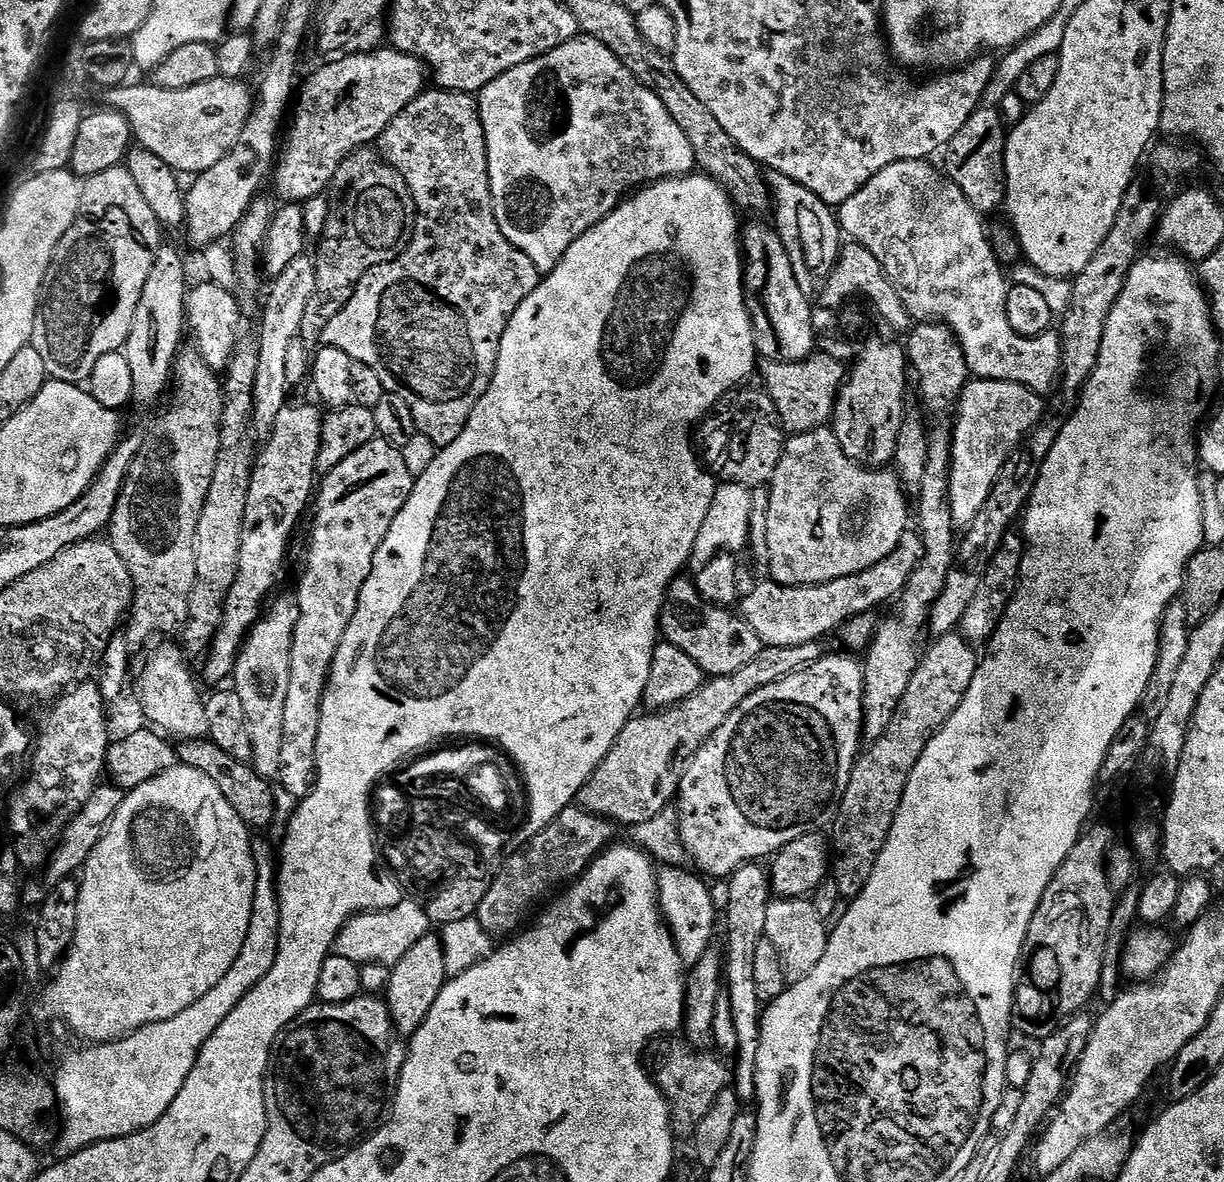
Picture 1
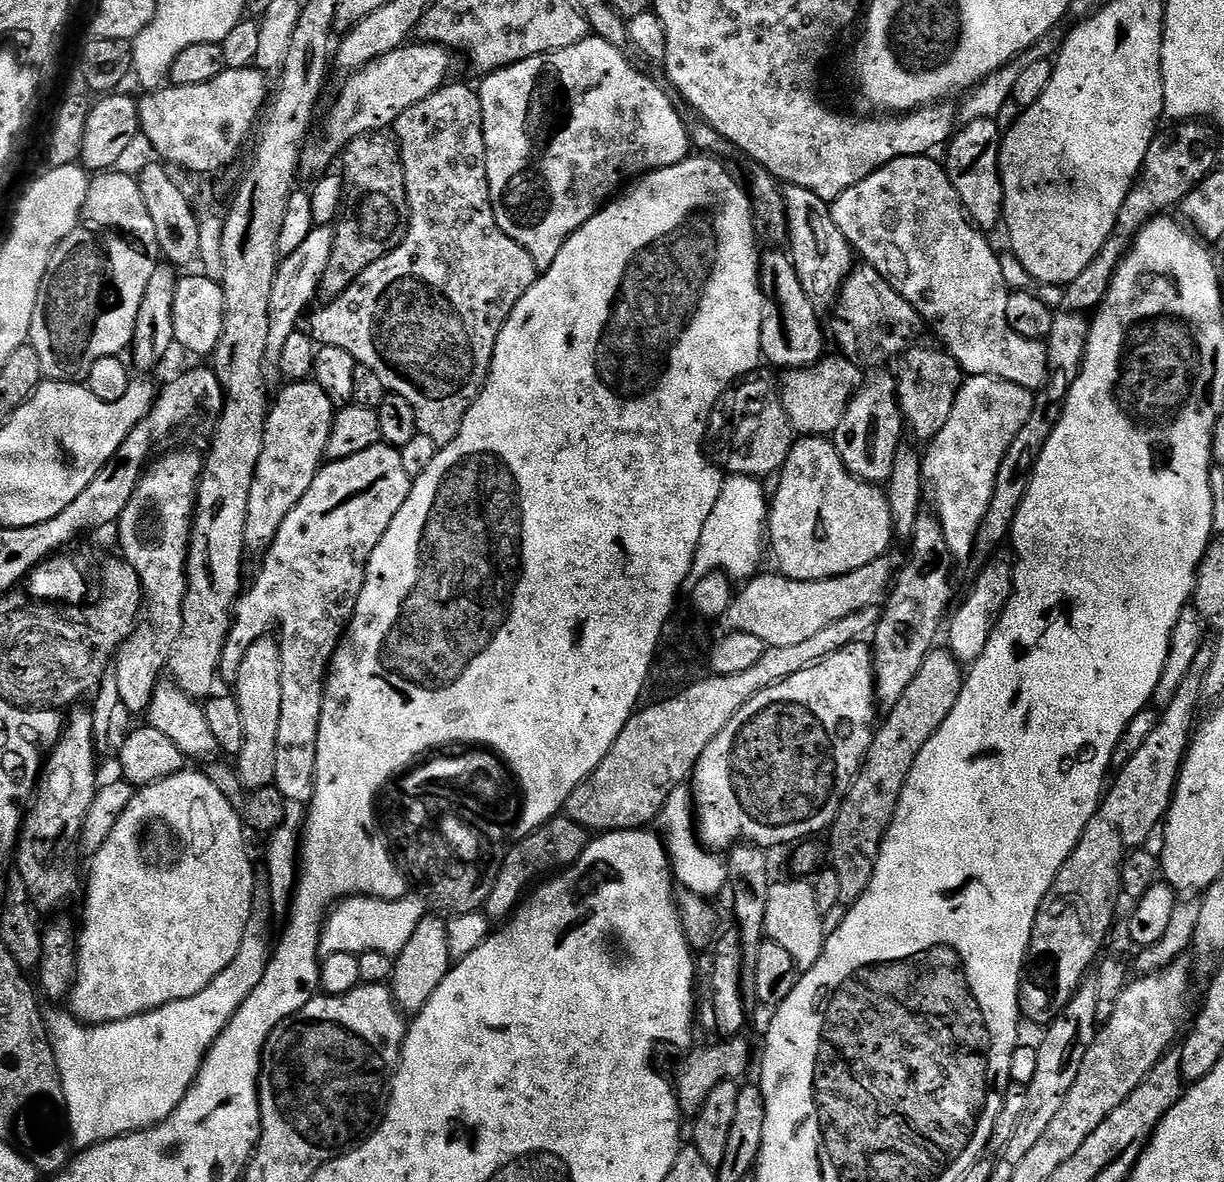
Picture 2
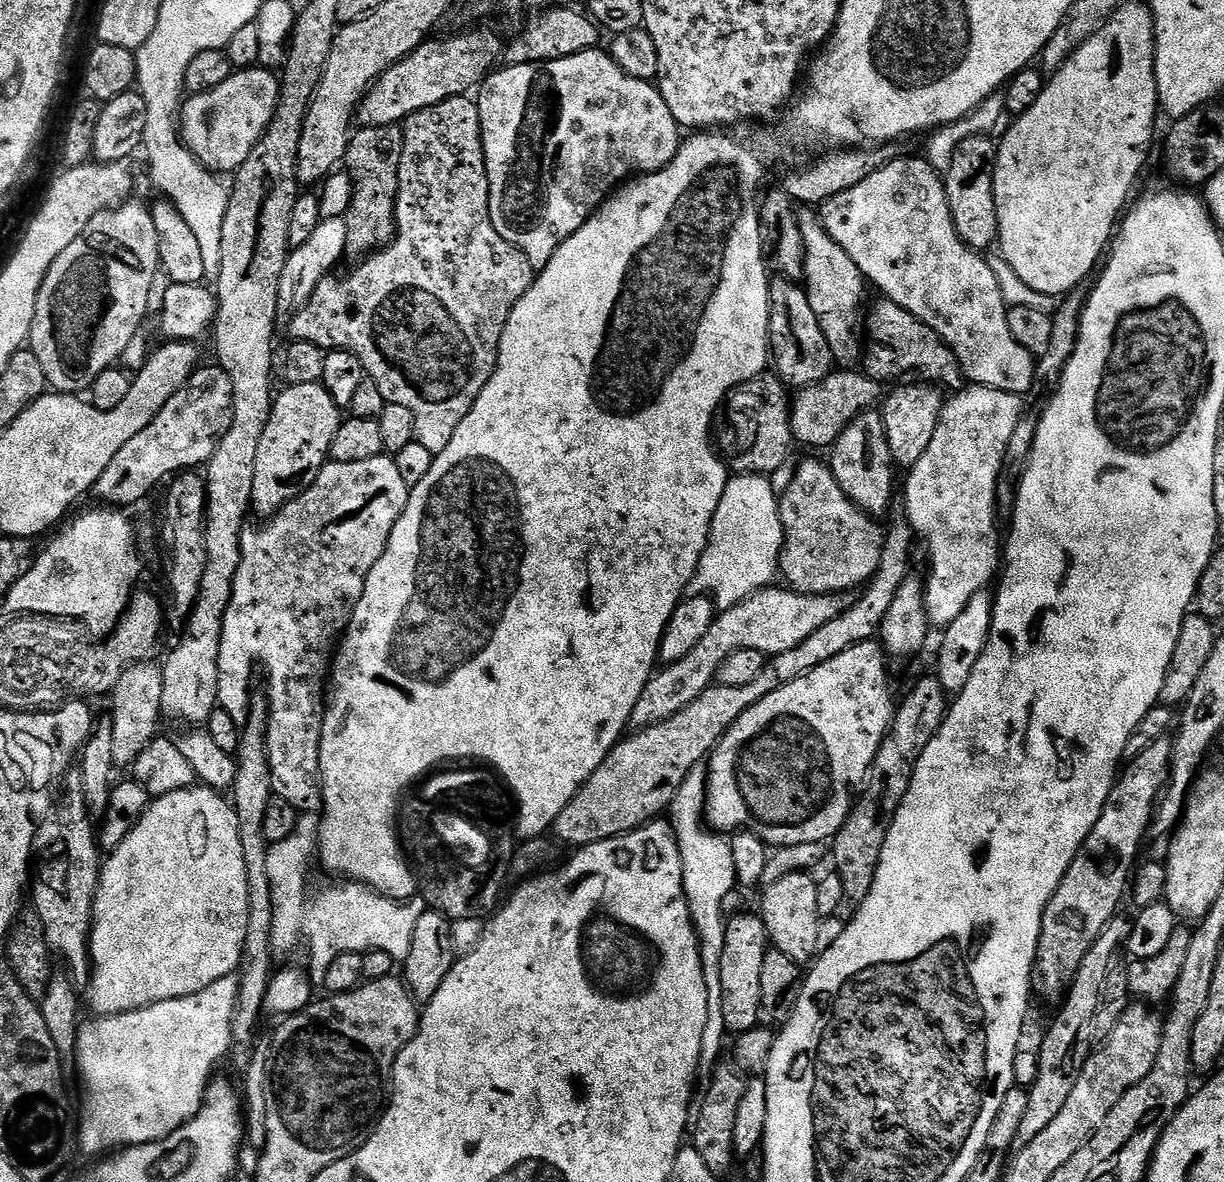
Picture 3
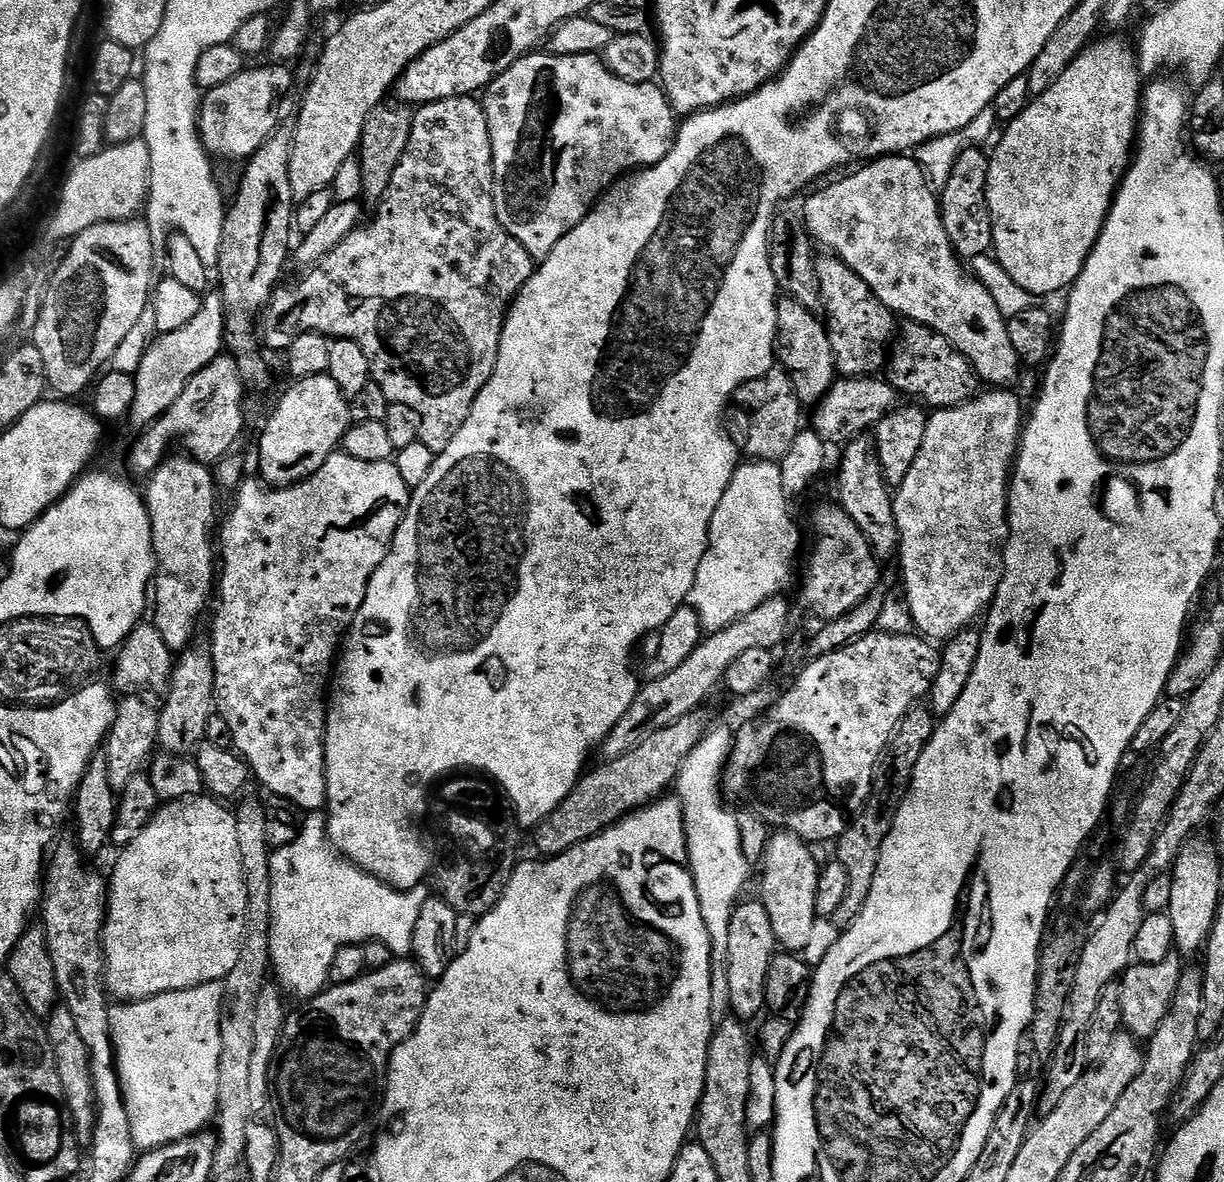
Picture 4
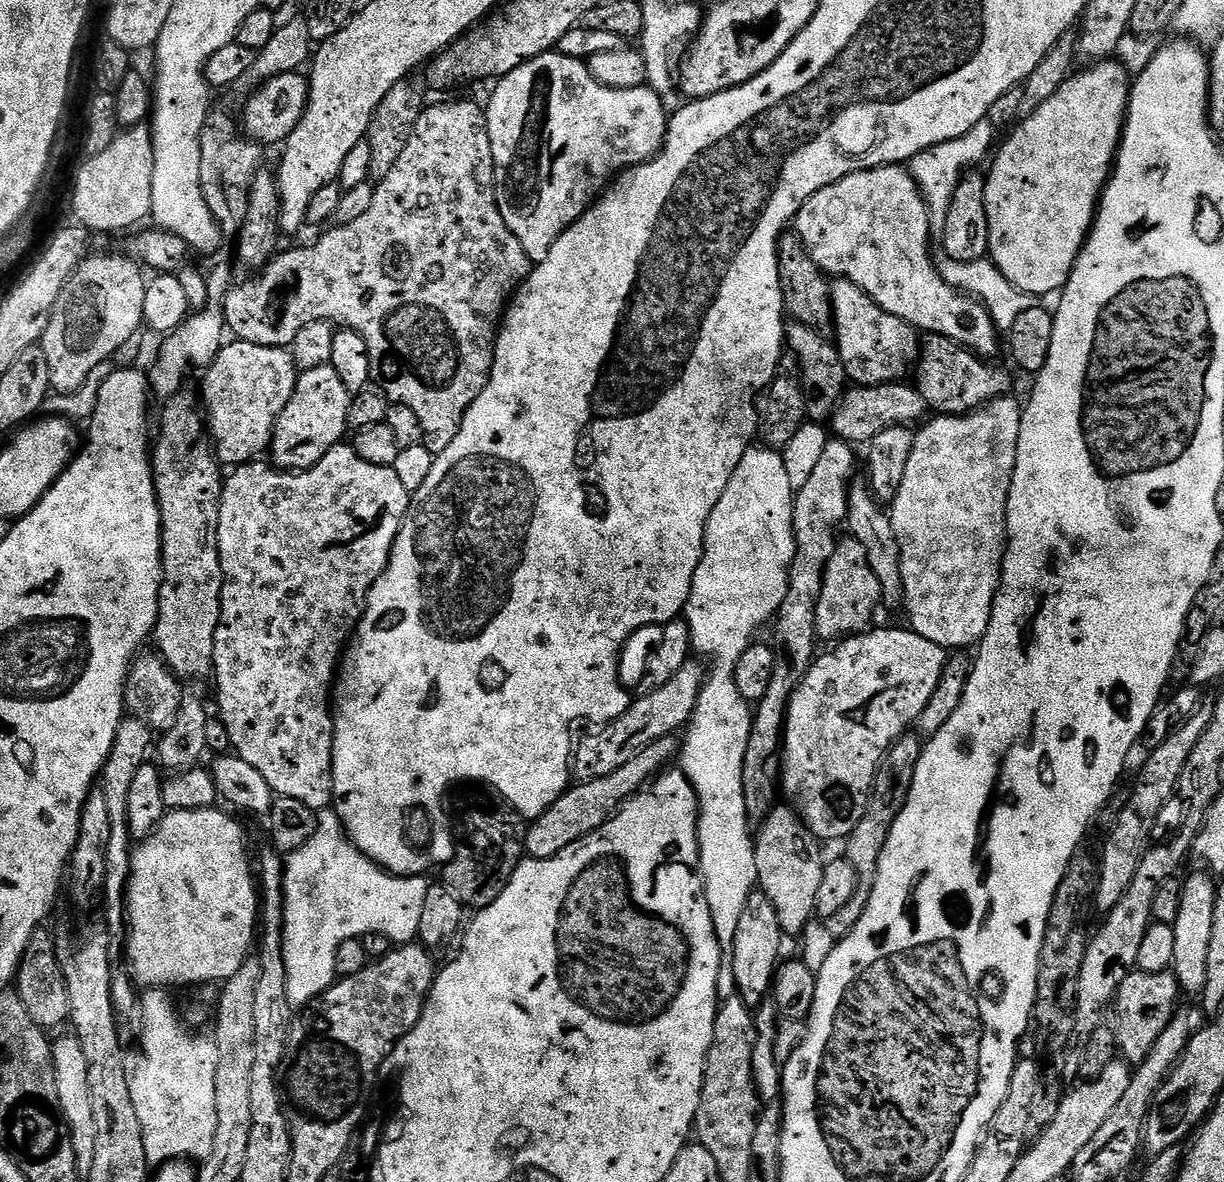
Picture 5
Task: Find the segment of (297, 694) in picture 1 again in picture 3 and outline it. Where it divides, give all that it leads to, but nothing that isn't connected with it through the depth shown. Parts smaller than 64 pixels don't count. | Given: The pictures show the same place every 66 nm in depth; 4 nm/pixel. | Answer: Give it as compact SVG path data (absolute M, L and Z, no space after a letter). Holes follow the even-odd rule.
M391 455L366 458L366 462L329 462L314 478L314 482L299 496L294 497L287 506L280 509L267 523L260 522L257 528L245 527L240 533L240 561L233 576L232 597L230 606L226 606L226 618L222 622L222 646L218 650L218 704L237 722L247 721L250 707L250 693L252 688L252 667L261 664L268 671L268 729L264 735L266 750L268 751L268 765L272 775L272 790L276 796L286 798L290 806L294 806L297 813L321 811L324 793L320 786L320 743L322 742L322 726L324 725L324 709L326 707L326 681L330 676L330 669L338 641L348 630L348 623L352 620L354 610L362 598L362 590L366 586L366 578L370 570L382 558L388 545L390 534L402 514L406 510L406 502L410 486L402 482L402 474L398 471L395 459Z

